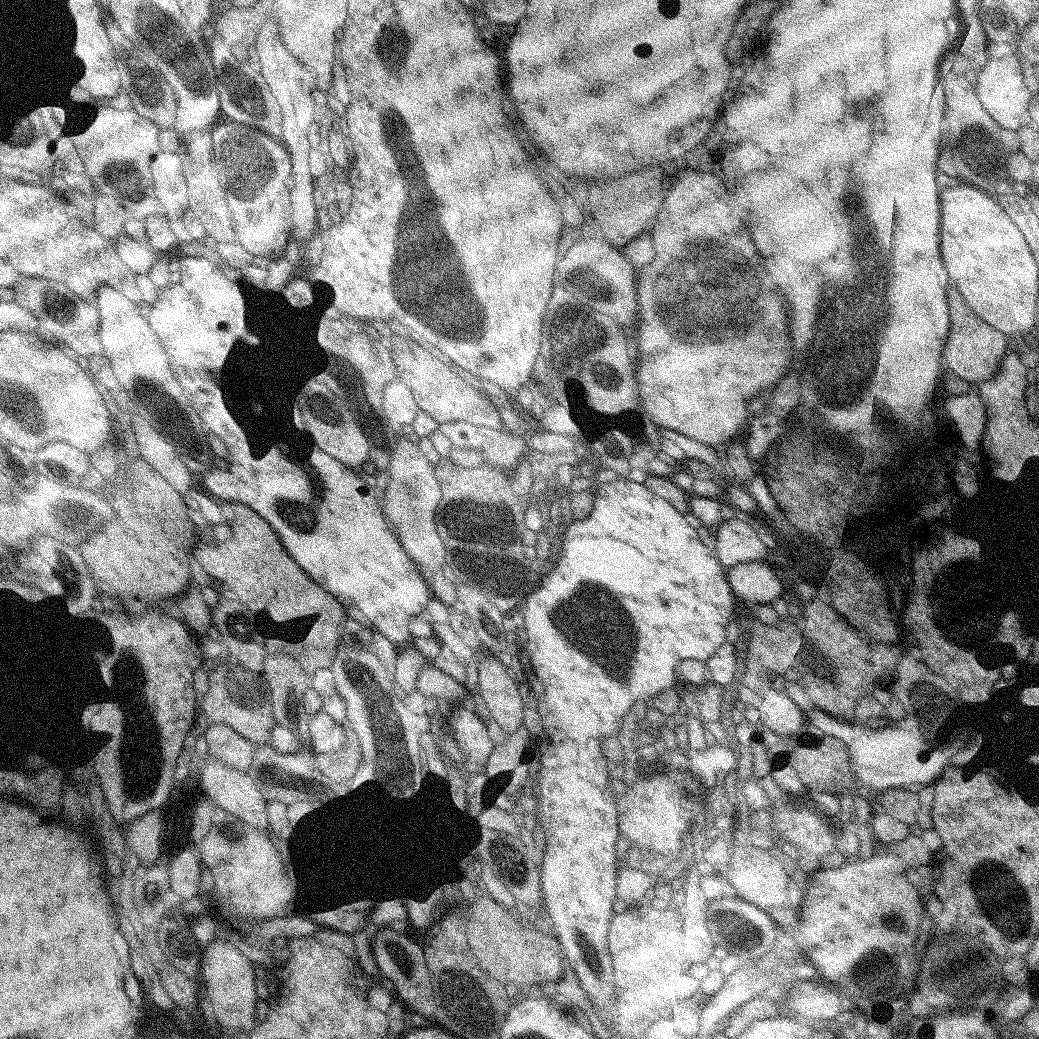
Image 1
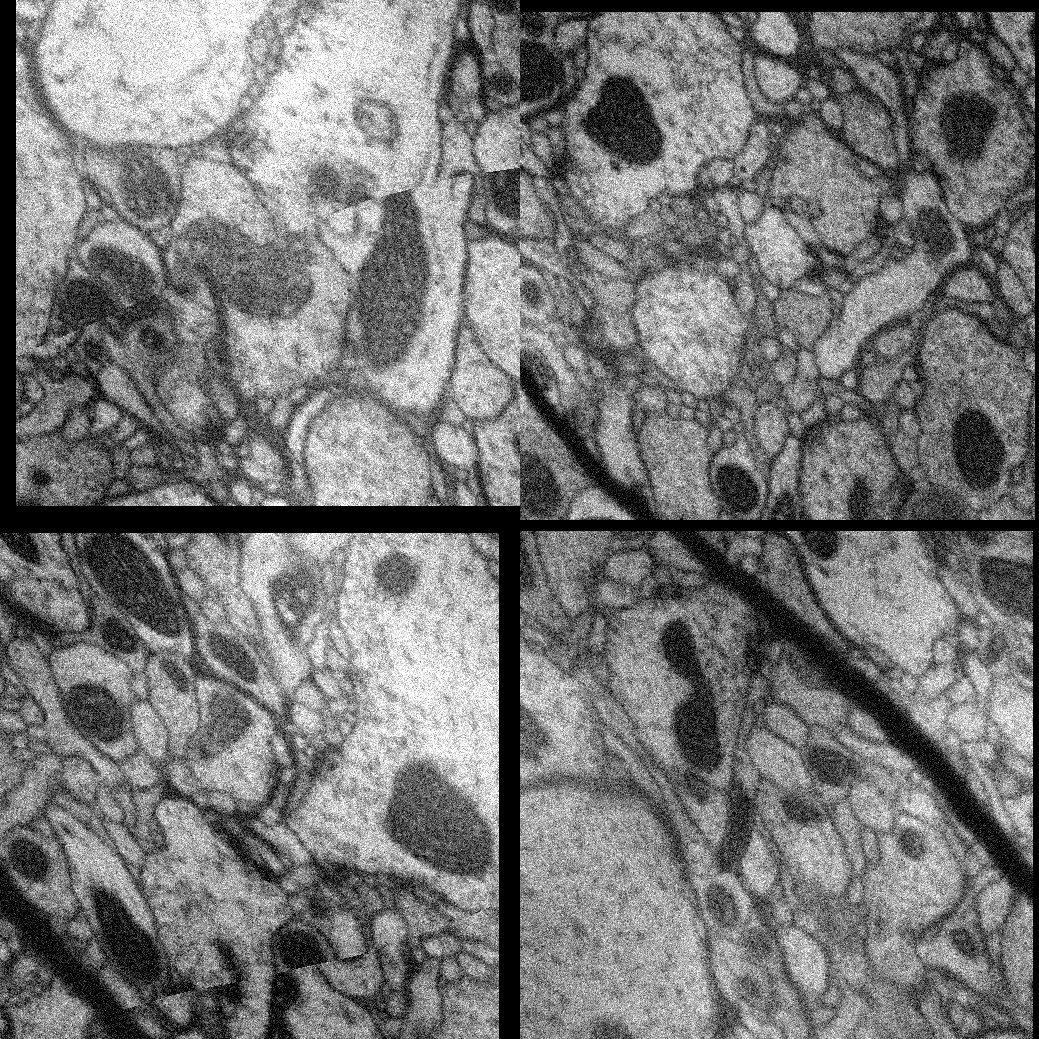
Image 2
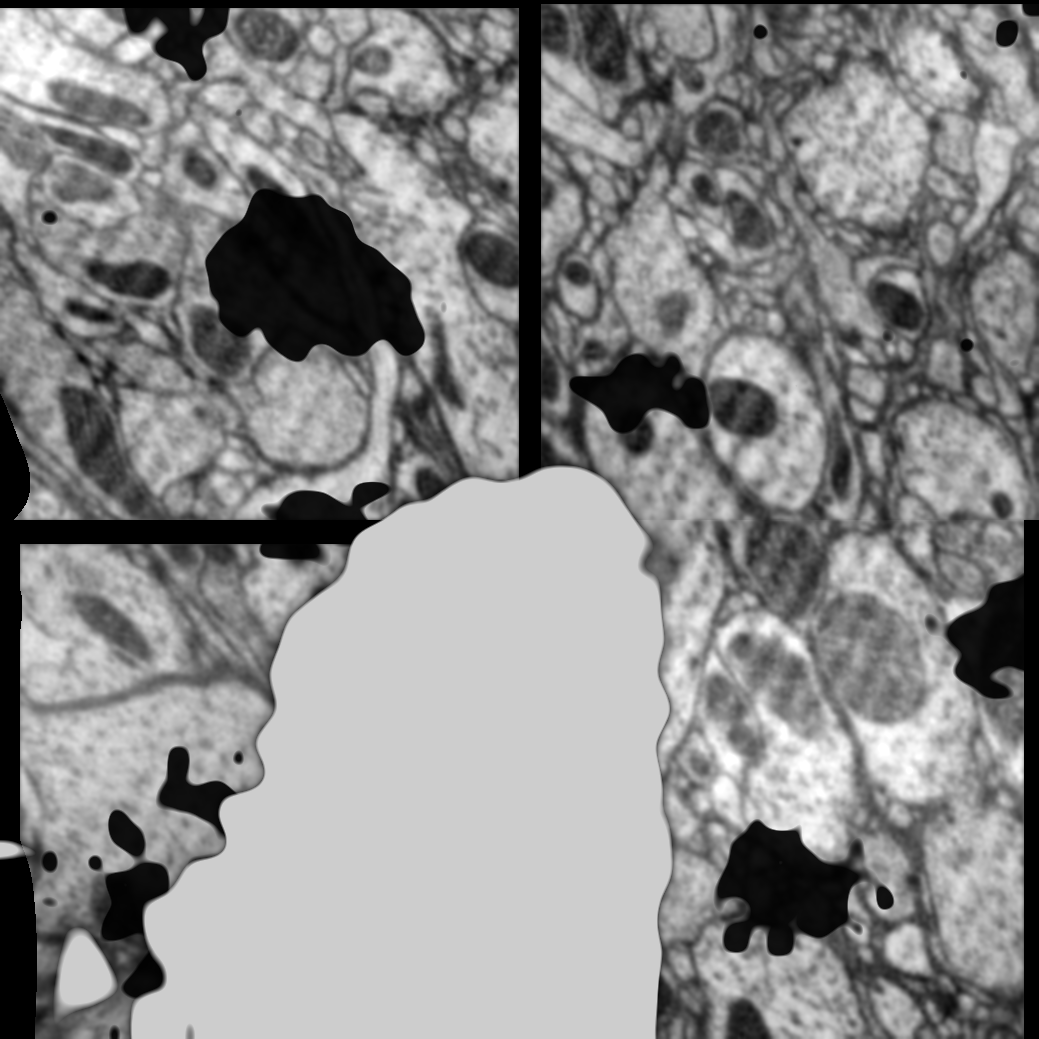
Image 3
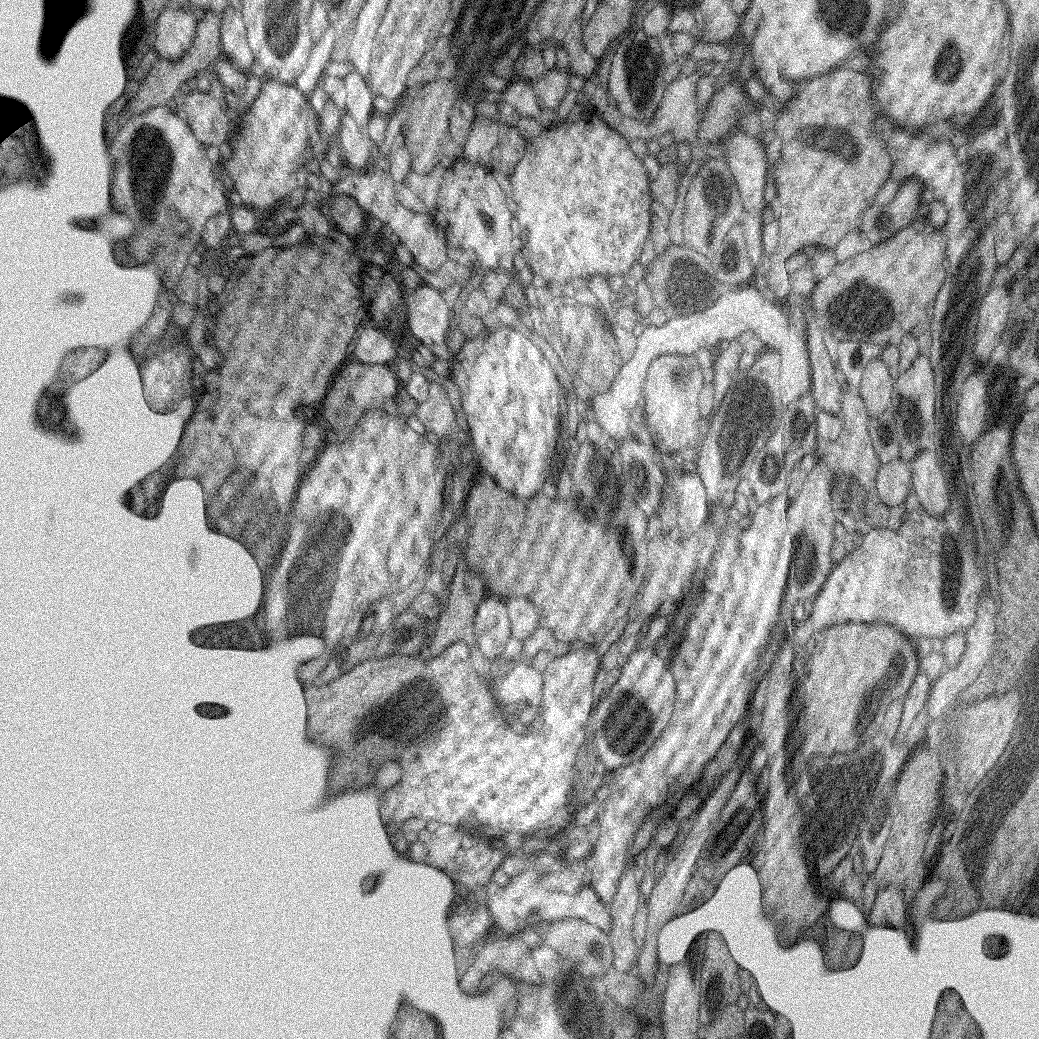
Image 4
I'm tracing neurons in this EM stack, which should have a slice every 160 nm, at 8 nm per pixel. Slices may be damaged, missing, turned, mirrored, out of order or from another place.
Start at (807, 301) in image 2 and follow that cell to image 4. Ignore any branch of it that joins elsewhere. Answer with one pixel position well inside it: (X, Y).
(512, 145)

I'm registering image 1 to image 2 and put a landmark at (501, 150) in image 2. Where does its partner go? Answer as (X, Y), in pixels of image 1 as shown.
(1000, 86)

